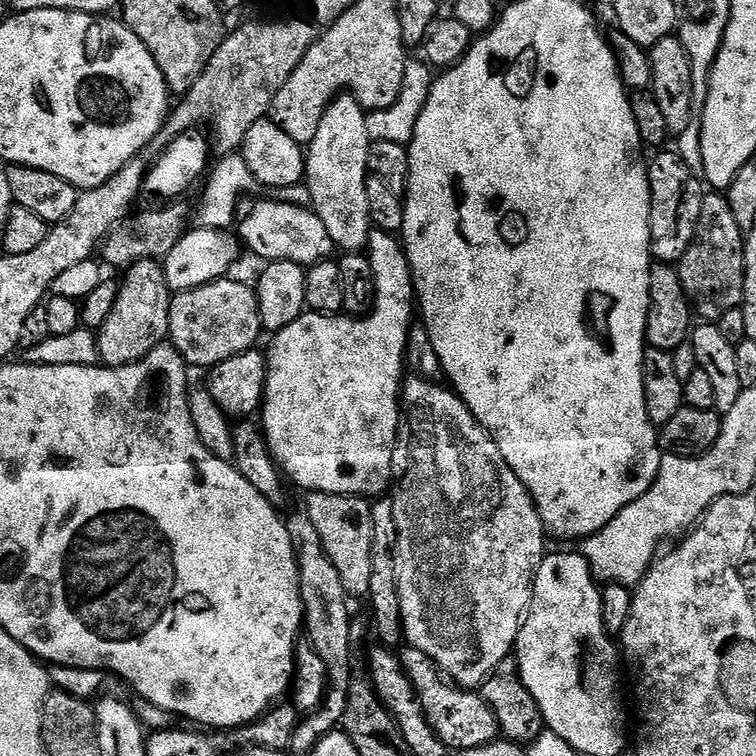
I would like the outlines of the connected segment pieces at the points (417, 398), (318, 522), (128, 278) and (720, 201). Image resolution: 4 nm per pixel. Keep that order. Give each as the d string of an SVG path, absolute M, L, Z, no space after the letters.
M423 378L405 379L402 385L402 435L398 440L398 451L394 465L396 496L392 500L394 506L394 522L398 522L398 538L400 547L396 553L396 567L398 569L398 598L402 602L402 618L404 619L404 640L422 654L426 654L449 680L461 688L476 690L495 672L496 667L513 655L516 639L520 634L520 626L524 617L532 606L532 584L536 580L536 572L545 558L544 536L546 529L542 518L536 509L532 495L526 486L510 470L506 458L502 458L502 450L492 440L487 432L476 420L463 400L456 395L451 387L435 380Z
M308 492L306 498L308 517L318 530L318 538L322 538L322 546L326 546L326 554L330 554L330 562L334 562L338 569L342 586L348 591L349 597L367 597L370 576L374 574L372 504L362 496L343 496L325 492Z
M143 260L133 264L123 273L124 280L119 281L120 293L114 302L114 310L110 310L110 318L98 330L100 341L100 359L107 367L121 368L127 364L138 362L150 354L158 345L169 339L170 306L172 305L173 290L166 282L163 263L159 260Z
M712 190L702 202L702 214L698 218L698 226L694 234L694 242L690 242L690 250L678 261L678 271L682 278L682 286L688 295L688 303L692 305L695 315L704 322L718 322L726 310L734 310L744 303L746 290L746 258L744 257L744 235L738 226L738 218L734 218L732 203L727 195Z

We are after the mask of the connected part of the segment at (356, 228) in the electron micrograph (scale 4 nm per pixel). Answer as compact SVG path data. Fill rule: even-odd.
M341 94L332 101L322 118L322 126L318 126L318 134L314 134L311 144L306 148L306 163L304 174L312 199L312 211L322 218L326 226L326 234L330 234L333 245L348 254L360 254L368 247L368 235L374 230L370 218L370 201L366 199L366 182L370 175L368 170L368 155L374 141L366 130L368 112L351 94Z

